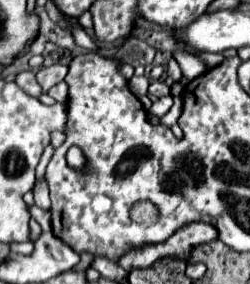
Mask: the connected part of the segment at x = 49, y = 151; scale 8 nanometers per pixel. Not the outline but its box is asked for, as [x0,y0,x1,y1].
[36,145,55,180]

